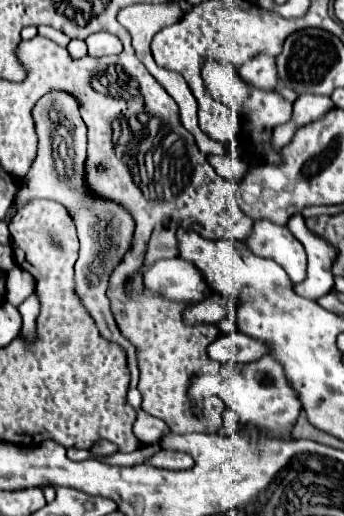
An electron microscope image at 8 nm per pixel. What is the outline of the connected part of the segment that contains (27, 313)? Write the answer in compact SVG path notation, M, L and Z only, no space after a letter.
M37 293L29 295L21 305L19 305L19 313L23 317L23 329L21 329L21 335L27 339L27 341L33 341L35 339L35 319L39 315L39 297Z

